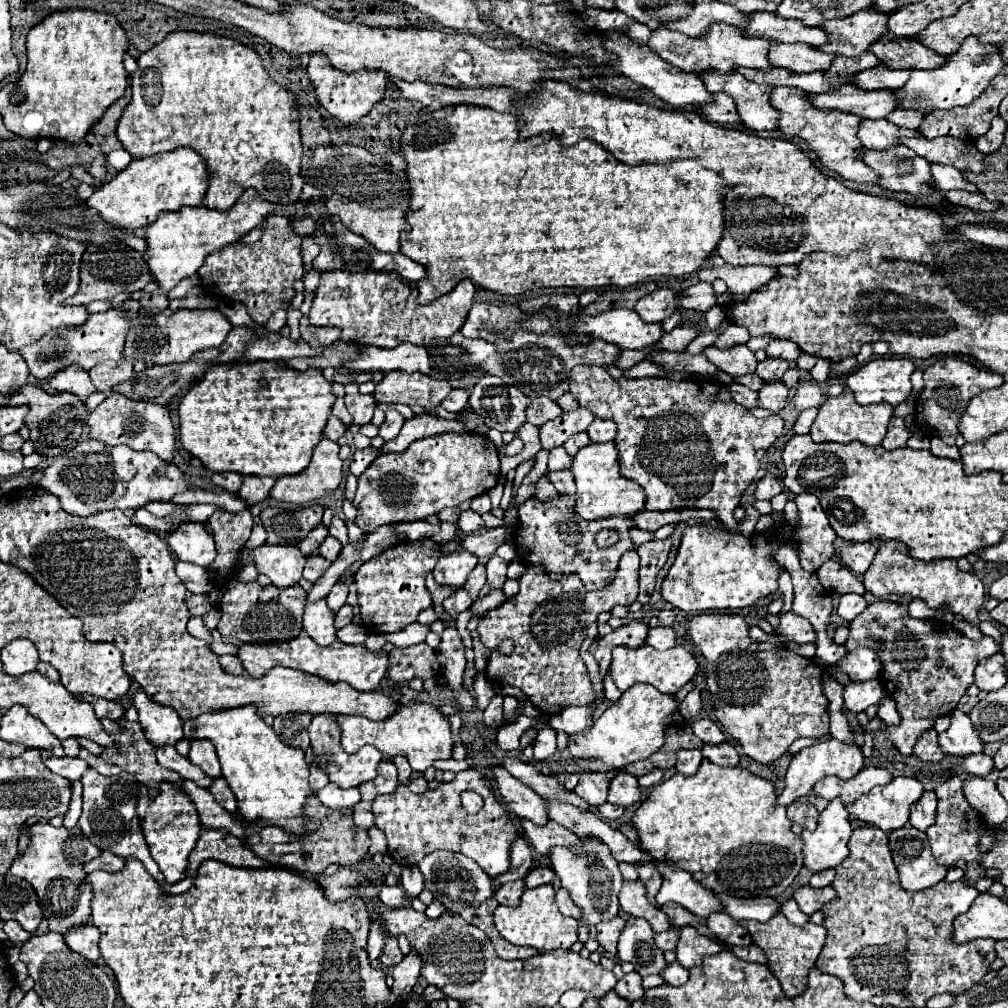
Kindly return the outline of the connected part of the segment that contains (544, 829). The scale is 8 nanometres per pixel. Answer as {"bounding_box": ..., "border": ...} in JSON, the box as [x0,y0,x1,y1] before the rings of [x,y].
{"bounding_box":[520,820,582,858],"border":[[[550,820],[548,826],[536,826],[532,822],[520,822],[520,826],[522,826],[524,836],[532,844],[532,848],[544,858],[548,858],[554,846],[582,848],[582,840],[574,832],[566,830],[564,826],[558,826],[558,822],[554,820]]]}

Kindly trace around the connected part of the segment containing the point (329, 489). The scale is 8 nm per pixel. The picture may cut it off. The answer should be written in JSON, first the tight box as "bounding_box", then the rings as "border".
{"bounding_box":[270,438,344,504],"border":[[[322,438],[314,448],[310,466],[298,476],[282,476],[276,480],[270,498],[292,504],[306,504],[332,494],[342,482],[344,462],[338,456],[338,442]]]}

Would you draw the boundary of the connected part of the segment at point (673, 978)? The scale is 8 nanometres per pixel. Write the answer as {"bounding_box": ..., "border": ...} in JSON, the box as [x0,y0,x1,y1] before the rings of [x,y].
{"bounding_box":[662,962,689,986],"border":[[[673,962],[666,968],[666,974],[662,974],[664,976],[664,980],[666,980],[666,984],[670,984],[670,986],[680,986],[680,984],[684,984],[689,978],[689,971],[682,967],[678,962]]]}

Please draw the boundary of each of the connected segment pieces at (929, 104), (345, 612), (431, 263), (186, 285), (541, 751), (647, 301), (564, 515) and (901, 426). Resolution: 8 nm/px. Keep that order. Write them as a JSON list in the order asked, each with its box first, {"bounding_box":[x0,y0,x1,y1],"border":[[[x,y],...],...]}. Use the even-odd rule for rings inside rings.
[{"bounding_box":[894,38,1002,116],"border":[[[966,38],[962,46],[946,58],[946,62],[936,70],[912,70],[908,84],[900,90],[894,90],[898,100],[896,108],[902,110],[920,110],[924,116],[934,110],[952,110],[956,106],[968,106],[974,98],[978,98],[994,74],[1002,70],[1002,56],[998,54],[994,44],[982,44],[978,38]]]},{"bounding_box":[336,604,352,628],"border":[[[344,604],[338,612],[336,612],[336,628],[344,628],[352,622],[352,606]]]},{"bounding_box":[400,106,728,304],"border":[[[444,106],[436,112],[422,114],[410,124],[402,134],[402,152],[406,160],[406,176],[410,182],[410,206],[406,210],[406,220],[410,224],[410,234],[400,238],[400,252],[426,268],[426,276],[416,282],[418,302],[430,304],[434,298],[448,294],[462,278],[470,278],[474,284],[496,294],[520,296],[534,288],[596,288],[596,286],[630,286],[648,276],[684,276],[702,268],[712,254],[718,238],[722,238],[722,194],[728,186],[722,178],[694,160],[678,160],[664,166],[626,166],[618,162],[608,150],[590,139],[580,140],[574,146],[560,146],[554,134],[532,136],[528,140],[518,140],[518,120],[514,114],[500,114],[490,108],[478,106]]]},{"bounding_box":[168,275,200,299],"border":[[[197,275],[185,278],[179,282],[173,289],[172,294],[168,294],[168,299],[176,299],[183,297],[186,292],[191,290],[194,286],[200,285],[200,281]]]},{"bounding_box":[534,720,556,760],"border":[[[546,720],[546,728],[538,732],[534,742],[534,760],[548,760],[556,752],[556,732]]]},{"bounding_box":[634,288,678,324],"border":[[[658,288],[652,294],[642,296],[634,306],[636,314],[648,324],[662,322],[664,318],[672,316],[676,308],[678,308],[678,298],[670,288]]]},{"bounding_box":[514,496,638,590],"border":[[[558,496],[554,500],[538,500],[528,498],[520,510],[518,510],[518,524],[514,530],[514,548],[516,556],[522,564],[534,564],[542,566],[544,574],[548,574],[552,580],[560,580],[562,576],[576,574],[580,576],[586,590],[602,590],[606,588],[618,570],[618,562],[626,550],[638,550],[638,546],[630,540],[630,530],[636,526],[630,516],[622,518],[606,518],[598,522],[584,522],[574,512],[574,496]],[[602,528],[612,528],[620,534],[620,542],[612,548],[598,548],[594,542],[594,536]]]},{"bounding_box":[882,418,910,450],"border":[[[892,418],[890,424],[888,424],[888,432],[886,432],[886,438],[884,438],[882,446],[884,446],[886,450],[904,448],[908,438],[910,438],[910,432],[908,432],[904,420],[902,420],[902,418]]]}]

